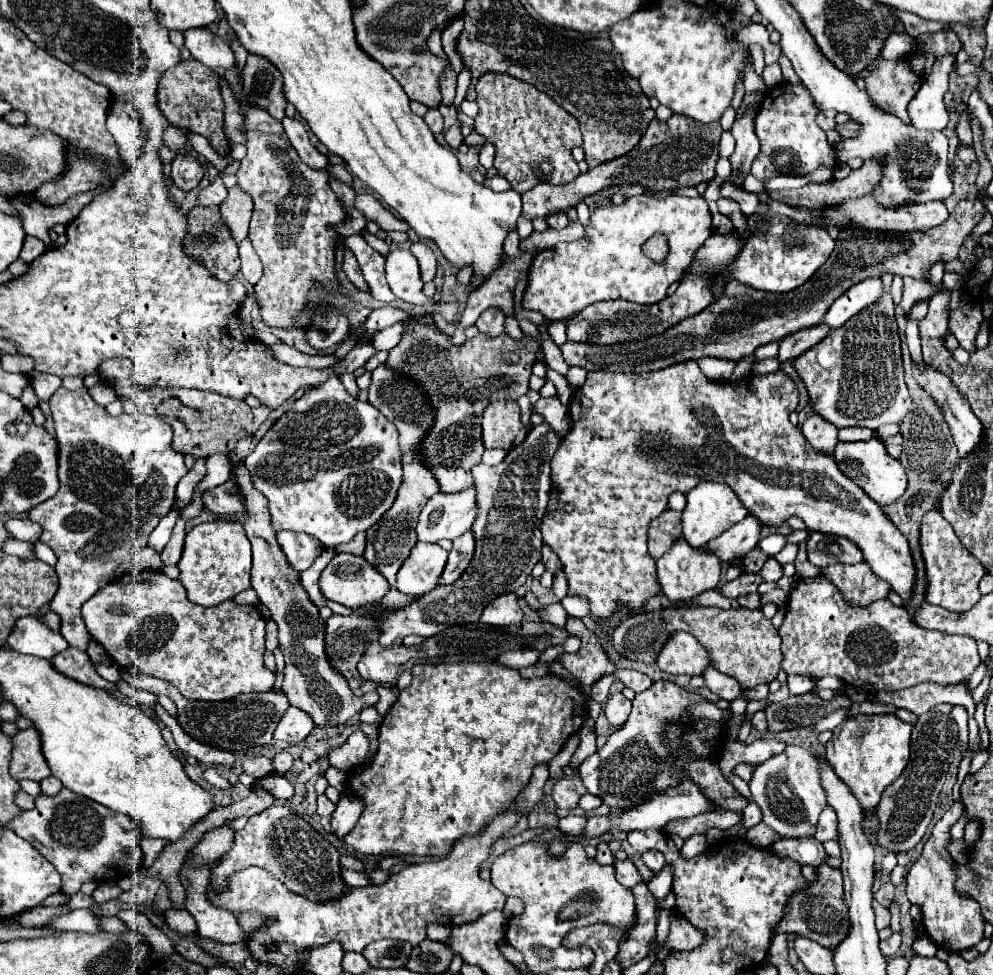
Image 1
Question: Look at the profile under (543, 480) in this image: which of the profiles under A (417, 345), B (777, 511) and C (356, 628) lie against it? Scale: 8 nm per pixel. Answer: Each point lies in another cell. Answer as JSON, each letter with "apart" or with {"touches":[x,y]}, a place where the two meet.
{"A":{"touches":[471,471]},"B":{"touches":[550,461]},"C":{"touches":[362,615]}}

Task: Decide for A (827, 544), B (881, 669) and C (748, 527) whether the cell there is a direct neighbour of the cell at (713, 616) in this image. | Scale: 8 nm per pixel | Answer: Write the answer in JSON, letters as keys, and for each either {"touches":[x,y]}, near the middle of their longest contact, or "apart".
{"A":"apart","B":{"touches":[780,647]},"C":"apart"}

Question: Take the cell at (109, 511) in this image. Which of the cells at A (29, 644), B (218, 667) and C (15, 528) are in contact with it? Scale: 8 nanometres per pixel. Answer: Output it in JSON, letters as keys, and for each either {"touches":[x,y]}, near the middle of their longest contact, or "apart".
{"A":{"touches":[62,650]},"B":{"touches":[85,602]},"C":{"touches":[39,524]}}

